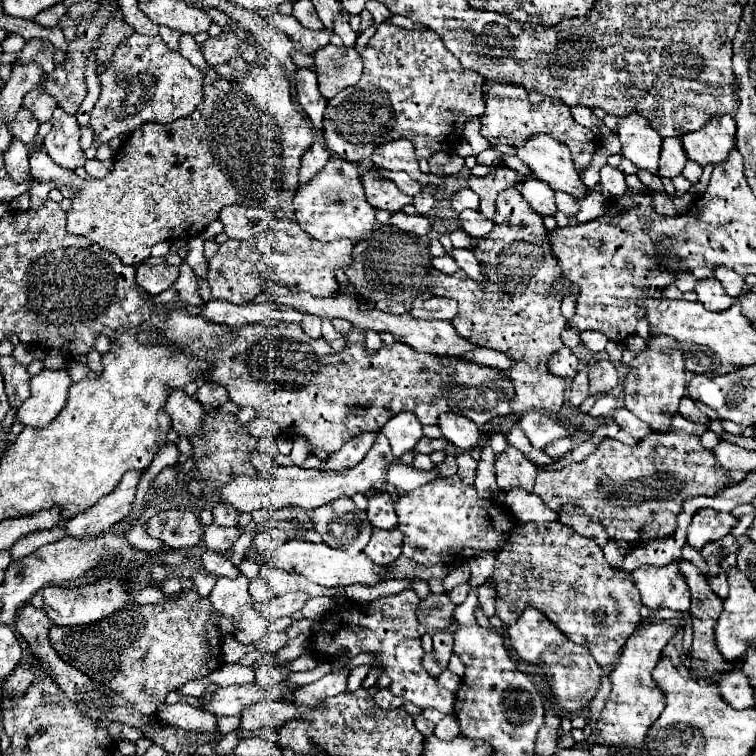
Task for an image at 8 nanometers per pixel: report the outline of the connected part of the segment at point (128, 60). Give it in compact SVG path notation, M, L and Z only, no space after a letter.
M131 34L129 40L117 48L107 72L99 78L101 96L91 112L91 126L97 138L85 150L87 159L95 159L99 144L109 142L123 132L133 132L145 122L167 124L191 114L201 102L203 78L205 72L183 58L181 52L171 50L161 36Z

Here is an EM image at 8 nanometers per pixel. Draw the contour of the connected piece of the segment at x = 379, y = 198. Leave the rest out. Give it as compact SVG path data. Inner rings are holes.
M367 170L361 180L363 180L367 200L369 200L369 204L373 204L373 208L399 212L405 204L413 202L411 196L401 192L395 186L395 182L389 180L387 176L383 176L379 170Z

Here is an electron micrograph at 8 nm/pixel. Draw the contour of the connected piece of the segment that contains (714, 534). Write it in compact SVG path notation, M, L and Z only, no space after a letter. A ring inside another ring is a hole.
M703 508L693 516L693 522L687 532L687 544L701 550L705 544L721 540L737 524L733 514L723 514L711 508Z

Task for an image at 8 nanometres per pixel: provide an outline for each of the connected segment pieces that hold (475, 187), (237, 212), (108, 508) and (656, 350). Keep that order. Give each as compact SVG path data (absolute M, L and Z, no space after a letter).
M501 166L501 168L495 168L491 170L487 176L483 178L475 178L471 176L469 182L467 182L467 188L471 188L479 200L481 200L481 206L479 206L479 212L485 216L485 218L493 218L495 214L495 198L499 192L503 192L505 188L511 188L519 182L523 182L525 176L507 168L507 166Z
M225 206L219 220L225 226L225 234L235 240L247 240L269 228L273 222L271 212L263 208L245 208L245 206Z
M135 470L125 472L121 484L109 496L101 498L93 508L85 510L83 514L75 516L73 520L67 520L61 526L73 538L97 536L101 532L107 532L113 524L117 524L131 512L141 474L143 472L135 472Z
M651 330L649 338L647 338L647 348L641 350L627 368L629 368L629 372L625 374L625 384L623 384L625 408L631 410L637 418L645 420L653 431L667 432L671 430L673 414L677 412L679 400L685 396L685 388L687 388L687 372L685 372L683 350L681 350L679 342L673 336L665 336L663 332L653 332Z

